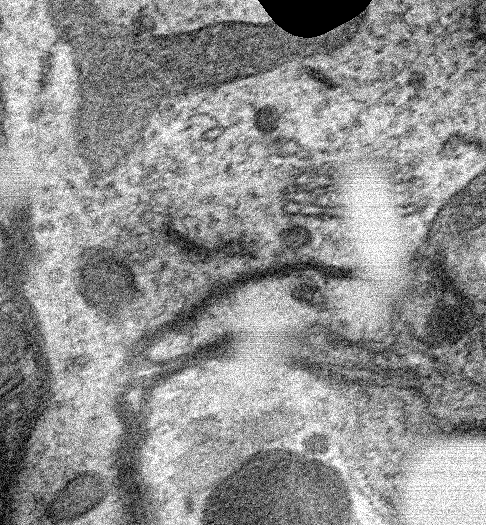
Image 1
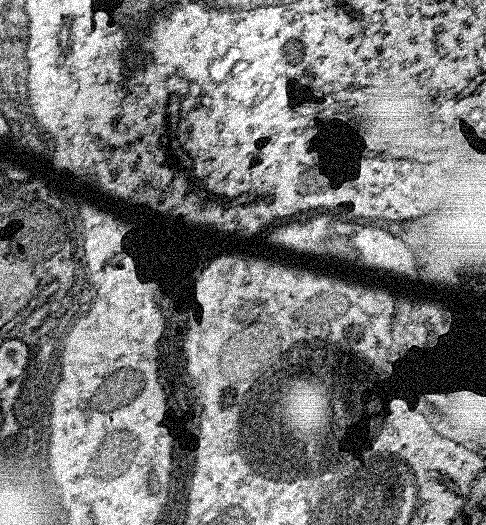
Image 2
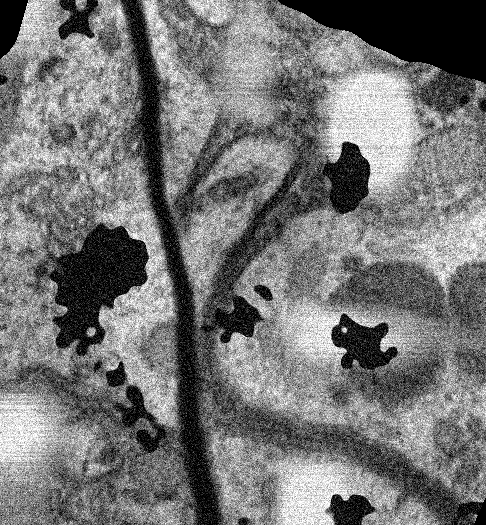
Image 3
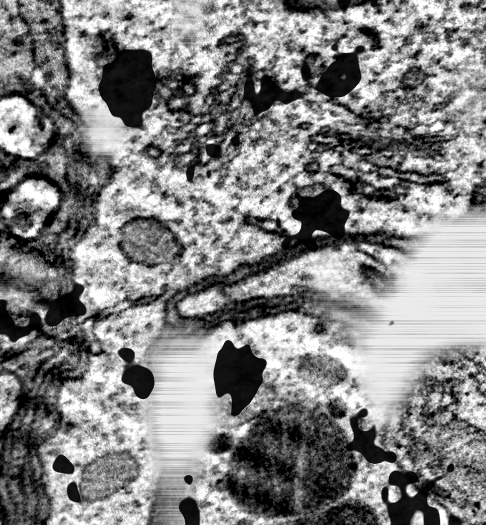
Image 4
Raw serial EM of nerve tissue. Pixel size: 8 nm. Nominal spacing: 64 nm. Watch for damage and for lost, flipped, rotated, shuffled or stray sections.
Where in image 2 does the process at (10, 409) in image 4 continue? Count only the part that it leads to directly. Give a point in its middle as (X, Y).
(9, 366)

